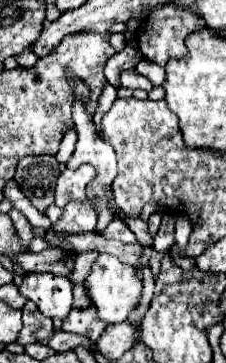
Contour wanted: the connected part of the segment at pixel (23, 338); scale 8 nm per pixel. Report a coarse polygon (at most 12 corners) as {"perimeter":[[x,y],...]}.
{"perimeter":[[33,302],[23,308],[17,344],[45,342],[53,332],[51,318]]}

